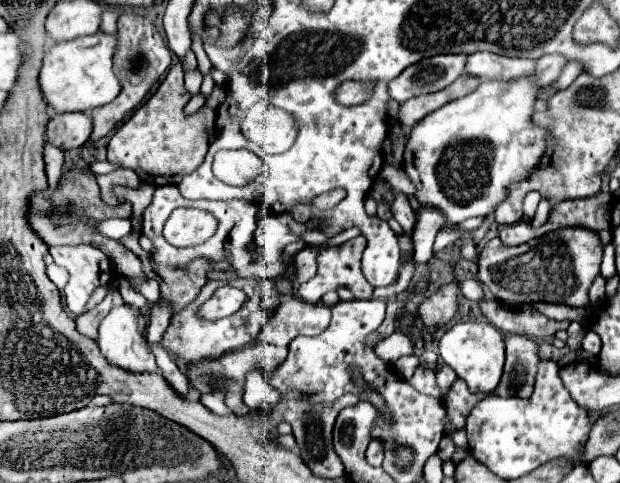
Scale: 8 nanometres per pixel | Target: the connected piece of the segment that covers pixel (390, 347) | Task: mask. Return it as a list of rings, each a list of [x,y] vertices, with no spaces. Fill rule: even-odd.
[[[395,330],[389,338],[385,338],[377,348],[375,348],[375,354],[385,360],[387,364],[395,364],[395,360],[403,354],[413,354],[413,344],[411,344],[411,338],[401,332],[401,330]]]

